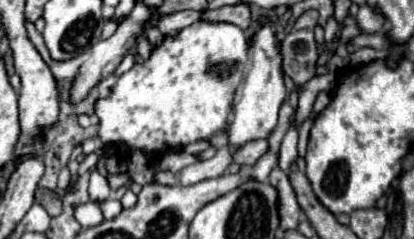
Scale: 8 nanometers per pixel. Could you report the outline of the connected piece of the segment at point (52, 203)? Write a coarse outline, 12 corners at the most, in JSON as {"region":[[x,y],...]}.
{"region":[[39,188],[35,200],[57,216],[61,198],[53,190]]}

